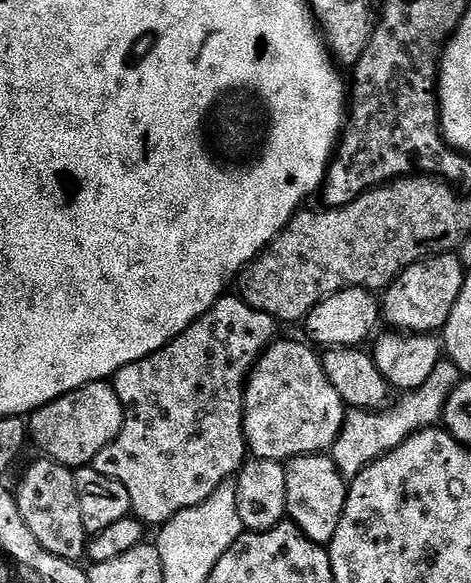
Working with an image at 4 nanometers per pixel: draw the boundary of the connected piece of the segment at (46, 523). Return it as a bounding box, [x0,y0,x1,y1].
[16,456,90,563]

